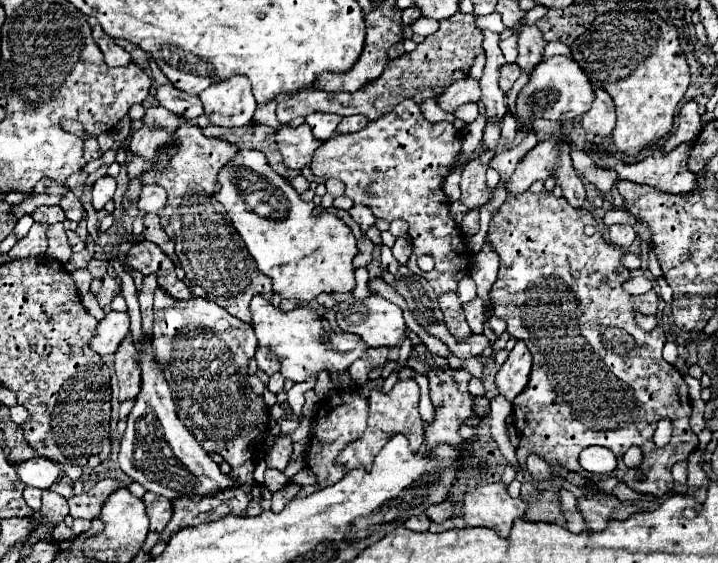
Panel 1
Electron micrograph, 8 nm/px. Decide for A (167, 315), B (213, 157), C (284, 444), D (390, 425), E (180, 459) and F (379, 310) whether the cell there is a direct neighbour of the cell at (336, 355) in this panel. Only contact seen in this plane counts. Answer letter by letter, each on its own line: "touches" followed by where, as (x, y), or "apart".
A: touches (255, 334)
B: touches (250, 302)
C: apart
D: apart
E: apart
F: touches (357, 336)

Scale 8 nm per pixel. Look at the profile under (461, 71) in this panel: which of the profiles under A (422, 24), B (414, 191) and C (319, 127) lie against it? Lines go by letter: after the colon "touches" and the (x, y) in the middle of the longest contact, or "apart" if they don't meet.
A: touches (435, 31)
B: touches (395, 106)
C: touches (325, 112)

